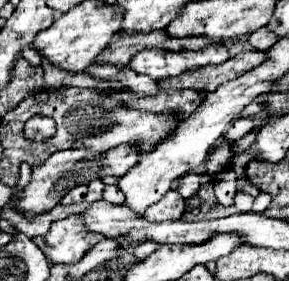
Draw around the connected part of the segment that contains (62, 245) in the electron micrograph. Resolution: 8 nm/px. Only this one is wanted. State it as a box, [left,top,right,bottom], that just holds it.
[33,215,103,265]

